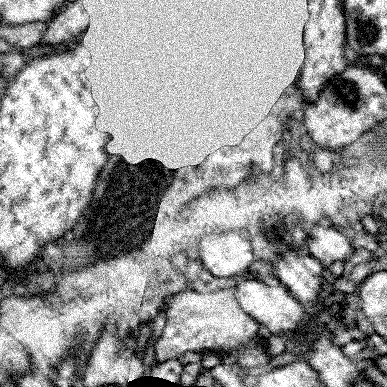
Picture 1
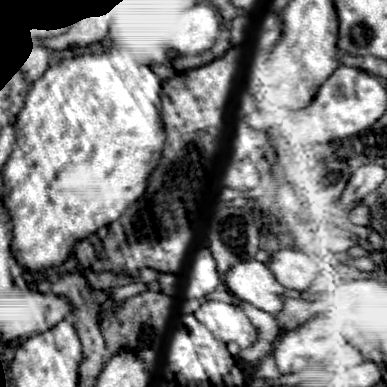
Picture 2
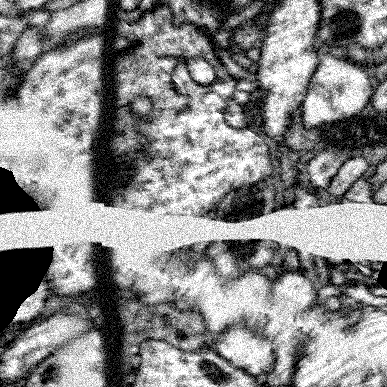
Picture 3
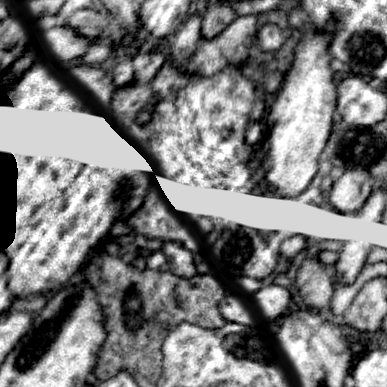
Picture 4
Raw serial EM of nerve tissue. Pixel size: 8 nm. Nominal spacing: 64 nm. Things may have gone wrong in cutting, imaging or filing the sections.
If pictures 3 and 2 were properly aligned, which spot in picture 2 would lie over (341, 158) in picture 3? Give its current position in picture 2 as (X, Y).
(352, 170)

